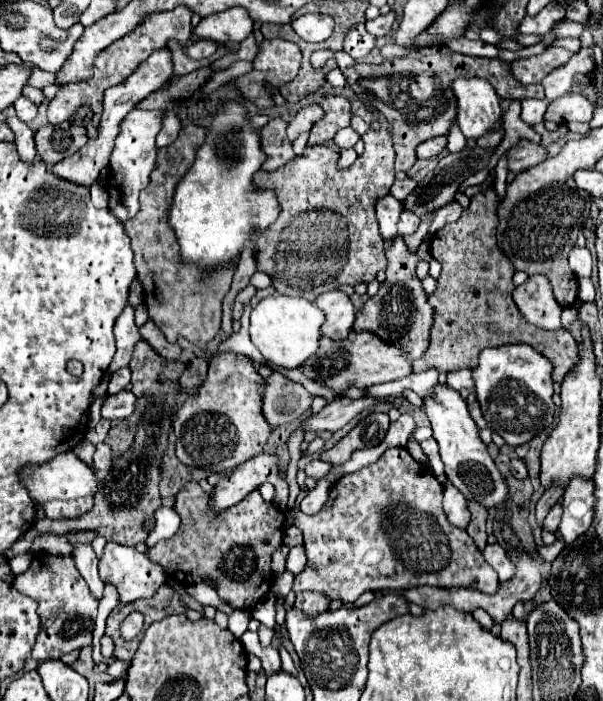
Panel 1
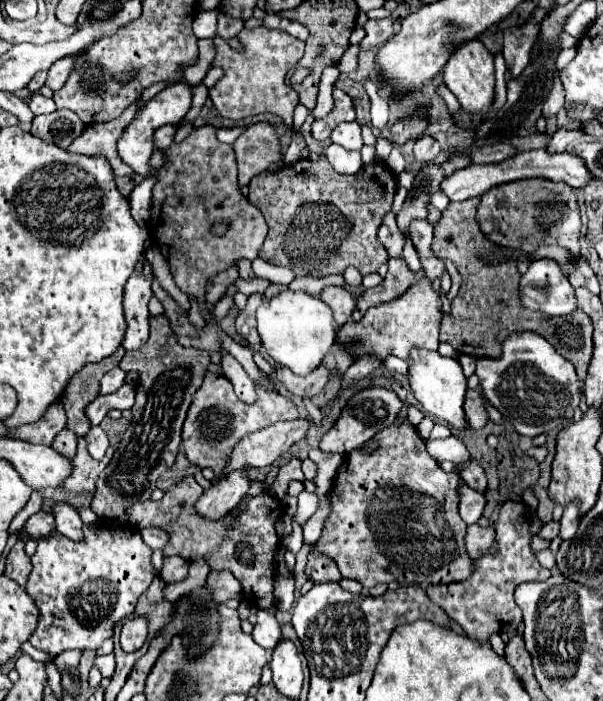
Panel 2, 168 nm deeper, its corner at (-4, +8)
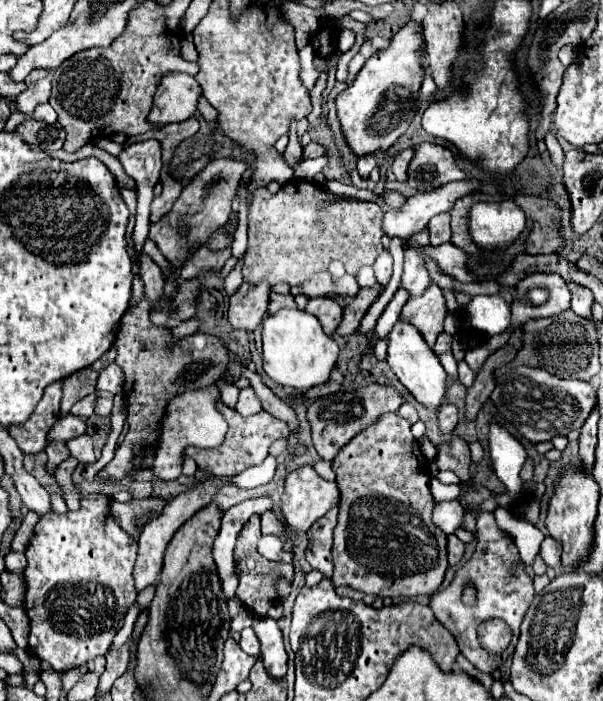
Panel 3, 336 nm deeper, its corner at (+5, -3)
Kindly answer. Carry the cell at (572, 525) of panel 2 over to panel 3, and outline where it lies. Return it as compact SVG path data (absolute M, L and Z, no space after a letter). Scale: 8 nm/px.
M547 536L541 544L541 552L539 556L543 558L543 562L549 566L549 568L559 568L561 566L561 542Z

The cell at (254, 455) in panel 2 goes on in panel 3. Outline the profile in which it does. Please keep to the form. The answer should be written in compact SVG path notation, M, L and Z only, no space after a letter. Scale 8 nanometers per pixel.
M215 478L215 480L207 480L207 482L201 482L199 486L195 486L193 490L189 492L183 492L179 496L175 496L171 502L167 502L167 506L163 508L161 516L157 516L155 520L151 520L145 530L141 532L141 538L139 538L139 554L137 554L137 562L135 562L135 570L133 570L133 576L135 576L135 590L141 592L145 590L147 586L155 584L159 580L159 574L161 574L161 566L163 566L163 552L169 544L169 540L173 538L173 534L195 514L199 512L201 508L205 508L211 498L215 496L215 492L227 484L227 478Z

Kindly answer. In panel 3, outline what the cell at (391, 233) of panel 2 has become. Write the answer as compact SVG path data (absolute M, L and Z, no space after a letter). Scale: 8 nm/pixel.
M383 250L383 254L379 254L379 258L373 264L375 270L375 278L381 286L387 286L387 282L391 280L391 270L393 270L393 258L387 250Z

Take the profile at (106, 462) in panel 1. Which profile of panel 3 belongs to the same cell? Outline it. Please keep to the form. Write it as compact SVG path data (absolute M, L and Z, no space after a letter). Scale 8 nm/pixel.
M81 434L79 438L73 438L67 442L69 454L73 458L77 458L81 464L93 464L95 462L95 454L93 454L93 440L87 434Z

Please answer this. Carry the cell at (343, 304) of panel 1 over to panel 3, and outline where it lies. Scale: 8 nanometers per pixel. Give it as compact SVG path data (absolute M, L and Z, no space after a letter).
M325 296L325 298L311 298L307 302L307 306L305 306L305 312L317 316L321 326L323 326L323 330L329 336L335 334L339 322L343 318L343 308L335 302L335 298L329 298L329 296Z

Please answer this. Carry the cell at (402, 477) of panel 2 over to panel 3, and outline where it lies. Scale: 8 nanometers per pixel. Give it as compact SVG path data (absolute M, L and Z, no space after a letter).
M383 414L379 422L371 424L349 440L331 462L337 474L337 486L341 492L339 500L339 522L335 526L333 540L333 564L335 586L351 586L371 596L419 596L433 594L449 568L447 564L447 536L441 528L435 528L431 520L433 496L429 490L429 460L421 454L419 442L411 436L409 420L399 414Z

